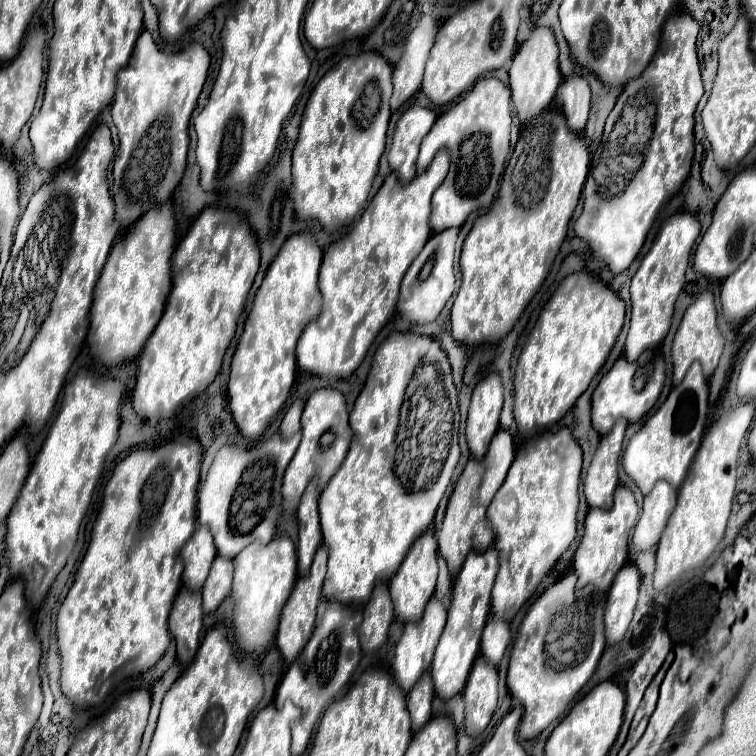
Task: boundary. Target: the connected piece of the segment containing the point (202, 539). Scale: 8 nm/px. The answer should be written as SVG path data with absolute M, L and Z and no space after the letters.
M197 527L193 537L181 549L181 559L185 563L183 585L193 591L199 591L205 583L205 577L209 573L215 555L217 551L213 545L211 531L207 527Z

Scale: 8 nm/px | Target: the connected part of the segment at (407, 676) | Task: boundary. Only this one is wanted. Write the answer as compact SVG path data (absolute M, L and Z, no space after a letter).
M435 597L429 599L429 605L425 607L425 613L421 617L419 623L407 623L405 625L405 631L397 643L397 649L395 649L395 659L393 659L393 677L397 681L397 685L403 689L403 691L409 691L415 681L421 677L421 673L425 669L429 669L431 665L431 659L433 659L433 653L435 653L435 647L437 647L437 641L439 641L439 635L445 627L445 619L447 619L447 607Z

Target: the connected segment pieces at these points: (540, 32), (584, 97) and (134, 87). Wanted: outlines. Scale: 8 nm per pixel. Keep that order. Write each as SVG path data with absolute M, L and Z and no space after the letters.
M535 27L533 33L525 43L519 45L511 69L509 69L509 87L511 87L511 99L519 113L519 121L527 123L535 115L539 115L555 97L555 91L561 83L559 63L557 63L557 43L553 37L553 31L549 27Z
M581 75L565 77L559 87L559 99L563 105L563 113L567 117L567 125L573 131L581 133L587 123L587 117L589 117L591 91L589 91L587 79Z
M145 29L135 43L129 65L119 71L111 115L119 135L119 151L113 163L113 199L117 205L115 219L121 223L121 229L127 229L131 223L135 223L153 203L157 203L157 197L159 203L167 201L173 189L179 185L181 175L185 171L185 159L189 147L187 127L191 113L197 105L197 97L207 79L209 63L211 63L209 53L201 45L197 45L197 41L193 41L189 47L185 47L179 53L167 55L155 45L151 33Z

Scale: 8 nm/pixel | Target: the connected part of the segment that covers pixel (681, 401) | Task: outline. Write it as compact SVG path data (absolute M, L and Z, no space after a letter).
M693 363L689 373L681 381L681 385L673 387L665 403L645 421L645 425L629 439L623 451L623 469L635 481L643 495L647 495L653 485L663 479L669 481L675 489L683 483L687 469L699 449L705 419L707 419L707 397L709 397L709 383L699 373L701 365Z

